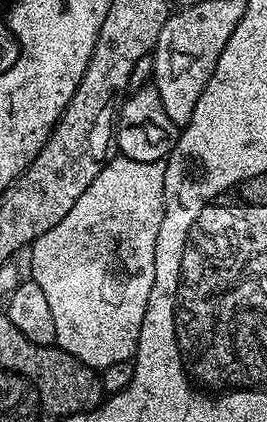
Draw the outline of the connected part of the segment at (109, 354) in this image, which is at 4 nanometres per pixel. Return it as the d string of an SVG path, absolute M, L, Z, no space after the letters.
M118 155L116 158L110 159L95 178L95 182L91 182L91 186L87 186L87 190L83 190L79 202L75 202L75 206L71 206L71 210L67 210L67 218L63 218L63 222L59 222L55 226L51 226L51 230L47 230L40 238L33 241L28 249L28 275L37 283L39 290L43 290L43 295L51 306L51 315L53 321L55 321L56 347L62 348L67 354L71 354L75 358L79 358L79 362L83 362L88 368L100 370L107 366L115 366L115 362L132 361L137 354L139 330L143 326L147 298L151 298L151 286L155 282L155 240L159 234L159 226L163 222L164 213L164 163L135 162L134 160L128 160L123 155Z

